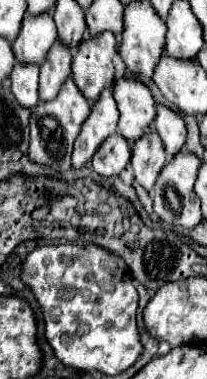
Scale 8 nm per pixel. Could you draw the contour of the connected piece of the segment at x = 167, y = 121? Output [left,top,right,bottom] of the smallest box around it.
[154,105,186,159]

